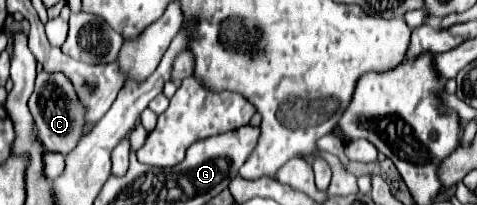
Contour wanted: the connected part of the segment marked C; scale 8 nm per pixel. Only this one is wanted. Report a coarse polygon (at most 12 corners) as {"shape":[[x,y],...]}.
{"shape":[[37,74],[29,110],[45,148],[71,152],[83,106],[63,74]]}

